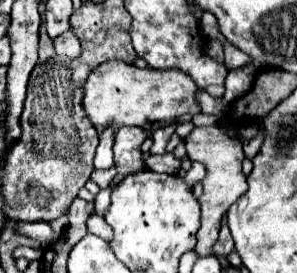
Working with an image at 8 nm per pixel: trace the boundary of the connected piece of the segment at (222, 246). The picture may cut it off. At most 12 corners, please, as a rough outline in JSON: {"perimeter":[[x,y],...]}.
{"perimeter":[[225,217],[213,253],[225,257],[233,251],[229,227]]}

